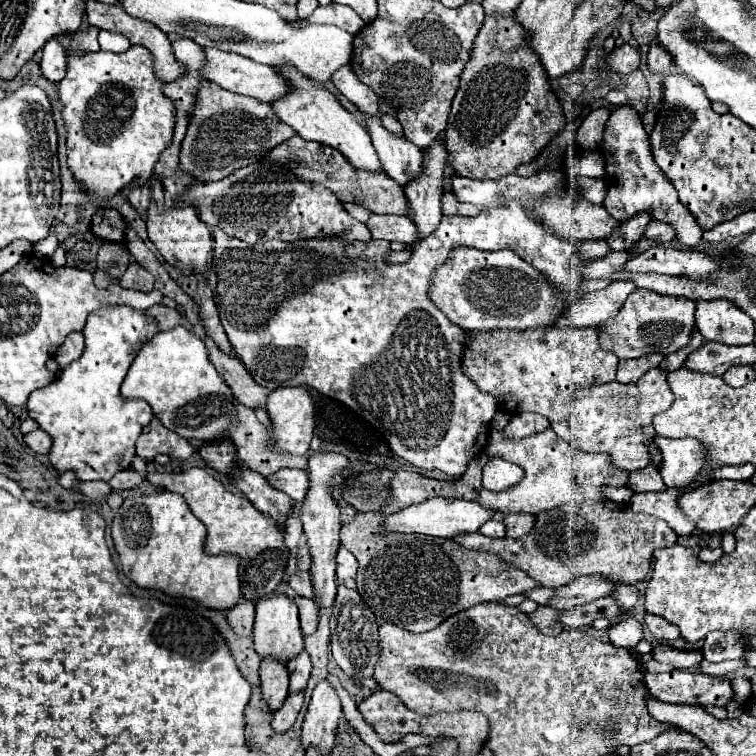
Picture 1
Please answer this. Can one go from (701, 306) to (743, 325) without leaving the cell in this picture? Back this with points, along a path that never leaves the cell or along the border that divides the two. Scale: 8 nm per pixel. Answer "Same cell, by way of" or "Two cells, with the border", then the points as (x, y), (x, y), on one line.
Same cell, by way of (722, 312)

